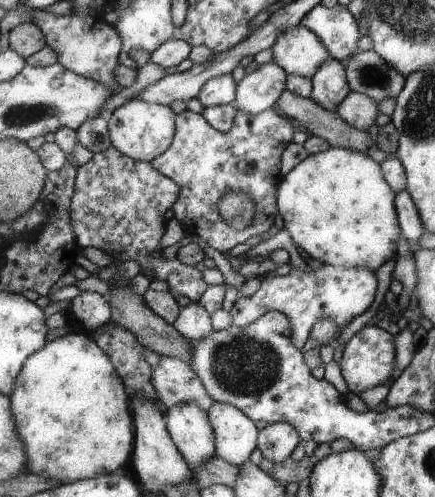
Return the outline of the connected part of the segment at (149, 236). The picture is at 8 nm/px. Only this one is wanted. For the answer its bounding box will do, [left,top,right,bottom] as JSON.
[71,146,210,302]

